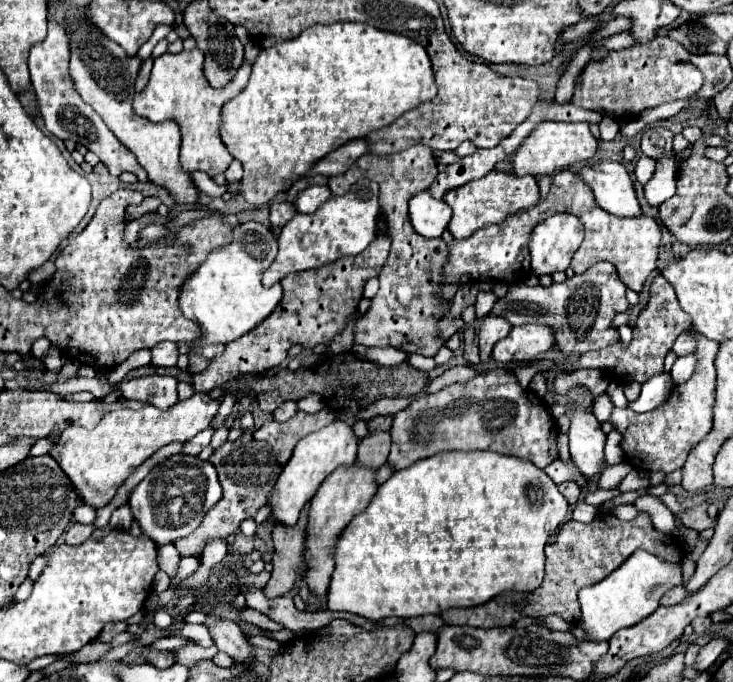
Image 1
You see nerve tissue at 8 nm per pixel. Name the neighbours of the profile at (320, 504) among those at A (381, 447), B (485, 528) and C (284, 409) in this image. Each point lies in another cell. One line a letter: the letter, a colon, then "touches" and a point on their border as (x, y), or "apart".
A: touches (365, 467)
B: touches (339, 538)
C: apart

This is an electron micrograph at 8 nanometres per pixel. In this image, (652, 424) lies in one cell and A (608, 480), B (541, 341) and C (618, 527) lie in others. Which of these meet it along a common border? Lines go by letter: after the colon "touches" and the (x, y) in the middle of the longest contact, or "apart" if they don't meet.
A: touches (628, 463)
B: apart
C: apart

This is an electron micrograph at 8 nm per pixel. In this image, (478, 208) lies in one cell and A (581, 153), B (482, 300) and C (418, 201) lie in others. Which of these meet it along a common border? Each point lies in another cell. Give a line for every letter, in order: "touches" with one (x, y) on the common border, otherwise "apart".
A: touches (526, 175)
B: apart
C: touches (451, 211)

